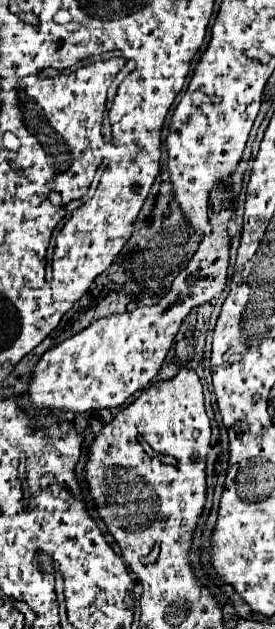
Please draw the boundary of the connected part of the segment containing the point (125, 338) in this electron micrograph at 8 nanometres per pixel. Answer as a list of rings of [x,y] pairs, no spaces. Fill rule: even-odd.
[[[226,181],[226,191],[218,191],[218,183],[214,185],[214,191],[210,193],[210,203],[214,203],[214,215],[210,215],[212,233],[202,239],[196,255],[178,273],[170,293],[166,293],[160,303],[152,307],[138,307],[132,313],[98,319],[78,335],[42,355],[30,379],[30,399],[34,407],[62,411],[122,407],[130,395],[144,389],[158,375],[166,353],[192,307],[214,299],[226,287],[230,259],[228,221],[232,219],[234,201],[230,189],[230,181]]]

